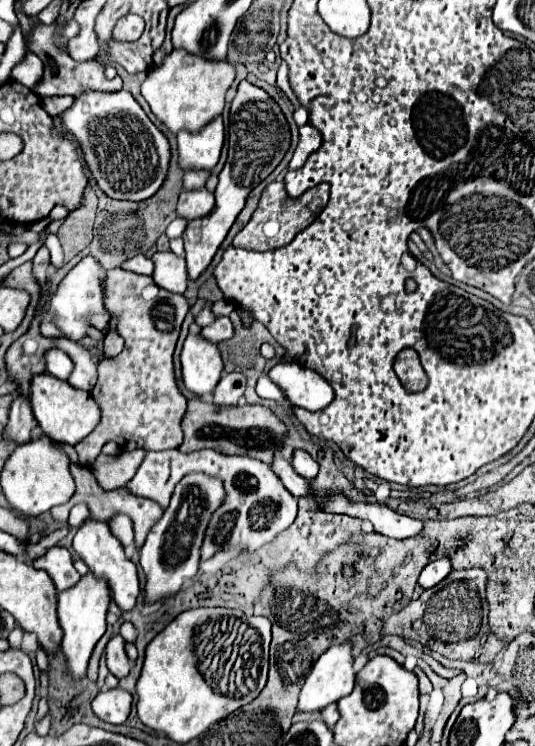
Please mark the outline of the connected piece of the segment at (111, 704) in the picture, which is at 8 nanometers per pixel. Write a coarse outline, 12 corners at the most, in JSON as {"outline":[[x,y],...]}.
{"outline":[[120,687],[100,691],[94,713],[112,725],[126,723],[132,695]]}

